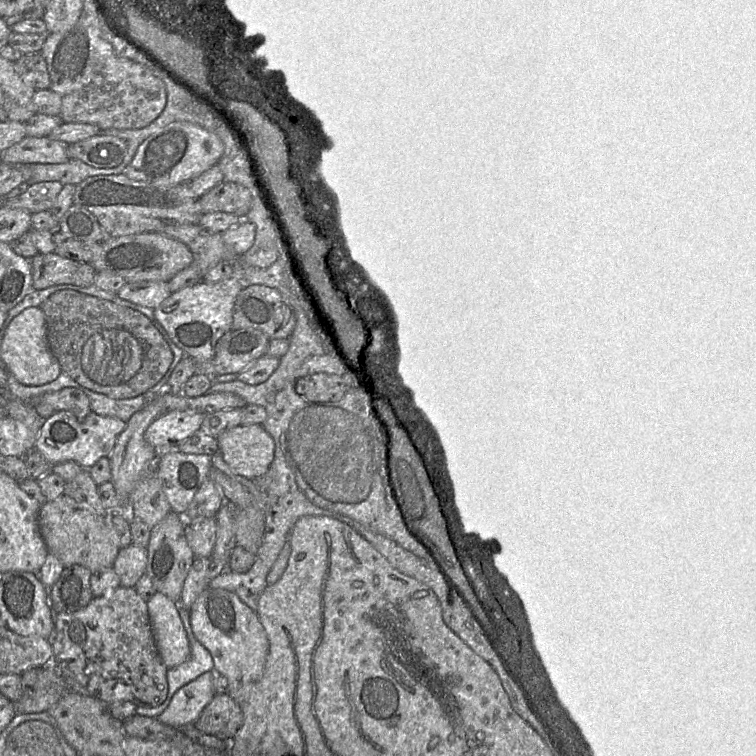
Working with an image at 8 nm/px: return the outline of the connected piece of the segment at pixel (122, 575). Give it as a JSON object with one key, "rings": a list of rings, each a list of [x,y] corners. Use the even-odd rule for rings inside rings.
{"rings":[[[131,543],[121,548],[113,565],[120,579],[120,586],[135,587],[141,576],[146,573],[147,559],[146,547]]]}

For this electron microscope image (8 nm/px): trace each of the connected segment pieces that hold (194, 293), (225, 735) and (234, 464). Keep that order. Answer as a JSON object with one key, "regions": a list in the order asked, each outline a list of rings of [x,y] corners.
{"regions":[[[[232,275],[226,280],[209,283],[202,279],[197,284],[178,290],[154,309],[155,318],[165,328],[172,341],[197,363],[209,362],[215,355],[219,340],[232,330],[236,298],[243,289]]],[[[215,694],[204,707],[194,726],[223,741],[231,741],[243,722],[243,711],[229,694]]],[[[240,424],[217,439],[219,452],[235,474],[255,479],[269,470],[275,443],[262,424]]]]}

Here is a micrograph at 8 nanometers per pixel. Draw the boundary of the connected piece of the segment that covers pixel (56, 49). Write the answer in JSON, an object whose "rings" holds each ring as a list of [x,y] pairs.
{"rings":[[[79,18],[66,30],[47,33],[41,54],[50,76],[49,89],[56,92],[62,101],[59,113],[62,123],[88,123],[100,130],[138,129],[152,123],[166,105],[166,86],[162,79],[146,67],[117,56],[111,44],[85,18]]]}

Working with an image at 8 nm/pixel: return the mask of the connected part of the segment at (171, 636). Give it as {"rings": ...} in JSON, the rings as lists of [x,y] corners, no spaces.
{"rings":[[[156,592],[147,606],[154,640],[165,666],[171,668],[186,662],[191,648],[178,612],[178,603]]]}

